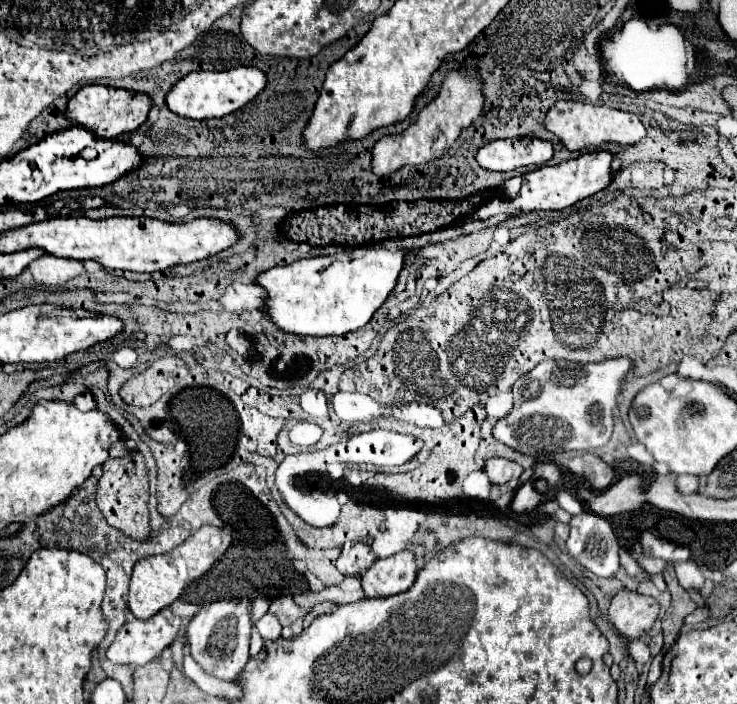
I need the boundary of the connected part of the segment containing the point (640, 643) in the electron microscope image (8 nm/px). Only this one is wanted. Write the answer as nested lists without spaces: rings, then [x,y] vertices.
[[[632,640],[632,642],[628,642],[628,654],[638,664],[646,664],[650,660],[650,648],[648,648],[648,644],[644,640]]]

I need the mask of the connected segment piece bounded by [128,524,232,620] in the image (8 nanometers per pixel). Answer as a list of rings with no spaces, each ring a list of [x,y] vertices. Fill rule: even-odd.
[[[206,524],[172,552],[140,560],[140,564],[134,566],[132,580],[130,580],[130,598],[128,598],[130,612],[140,620],[152,618],[158,610],[178,600],[188,584],[202,578],[224,556],[224,552],[230,546],[232,546],[232,536],[228,528],[216,528]]]

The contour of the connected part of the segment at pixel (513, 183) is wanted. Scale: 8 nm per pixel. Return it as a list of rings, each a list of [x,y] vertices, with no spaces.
[[[594,152],[594,154],[582,154],[576,160],[562,162],[558,166],[542,166],[538,170],[532,170],[522,176],[508,178],[502,186],[496,188],[496,196],[486,198],[470,216],[462,216],[458,224],[452,224],[452,228],[462,228],[468,222],[484,222],[496,214],[506,214],[506,216],[522,216],[530,212],[540,212],[540,210],[562,210],[578,200],[584,200],[600,190],[604,190],[610,180],[612,180],[612,154],[608,152]]]

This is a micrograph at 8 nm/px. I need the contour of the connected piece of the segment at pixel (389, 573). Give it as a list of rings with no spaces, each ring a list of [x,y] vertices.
[[[410,550],[376,560],[362,574],[362,588],[368,598],[386,598],[408,590],[418,574],[416,556]]]

